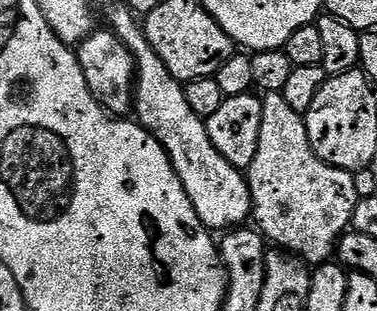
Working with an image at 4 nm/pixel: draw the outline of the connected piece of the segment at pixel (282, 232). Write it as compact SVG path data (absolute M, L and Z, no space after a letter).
M264 94L262 104L262 133L258 136L258 152L254 164L246 171L252 193L254 222L259 233L269 243L299 256L305 263L319 264L333 257L340 235L349 229L352 213L358 201L354 188L354 173L326 164L314 152L308 139L304 115L294 112L282 94Z

